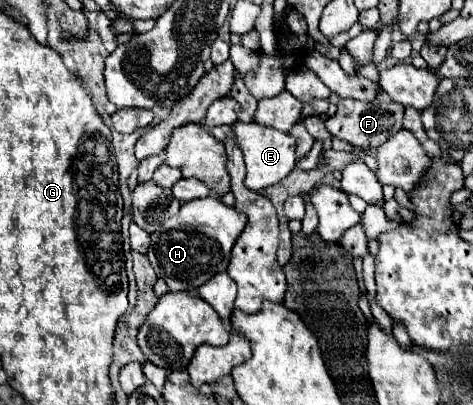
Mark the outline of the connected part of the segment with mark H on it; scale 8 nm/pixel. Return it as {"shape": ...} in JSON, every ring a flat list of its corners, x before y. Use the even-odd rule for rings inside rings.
{"shape":[[196,198,182,204,180,212,168,218,162,224,160,232,152,234,152,248,148,248,146,254,158,278,162,278,170,286,170,290,194,292,200,284,208,282,210,276,228,268,230,250,244,230,246,222,248,220,242,216,242,212,236,212,234,208,222,204,220,198]]}

